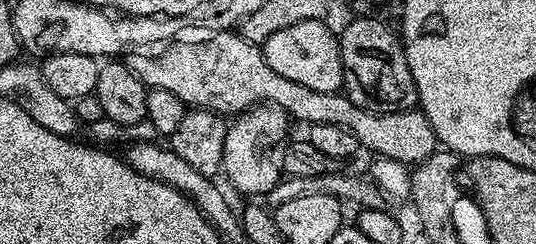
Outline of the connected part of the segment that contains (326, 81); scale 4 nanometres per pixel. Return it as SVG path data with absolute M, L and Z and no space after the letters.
M324 19L298 21L298 25L290 25L274 33L274 37L262 44L266 65L270 65L278 77L298 81L298 85L306 85L306 89L318 89L318 93L339 92L344 86L340 40L337 32L332 32L326 24Z

